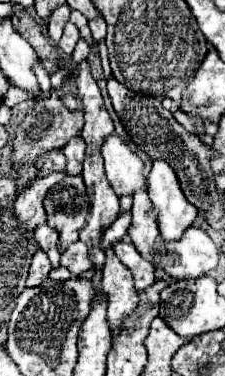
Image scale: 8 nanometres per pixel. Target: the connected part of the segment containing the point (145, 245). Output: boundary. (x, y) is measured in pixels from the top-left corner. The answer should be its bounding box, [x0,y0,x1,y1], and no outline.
[127,191,159,263]

